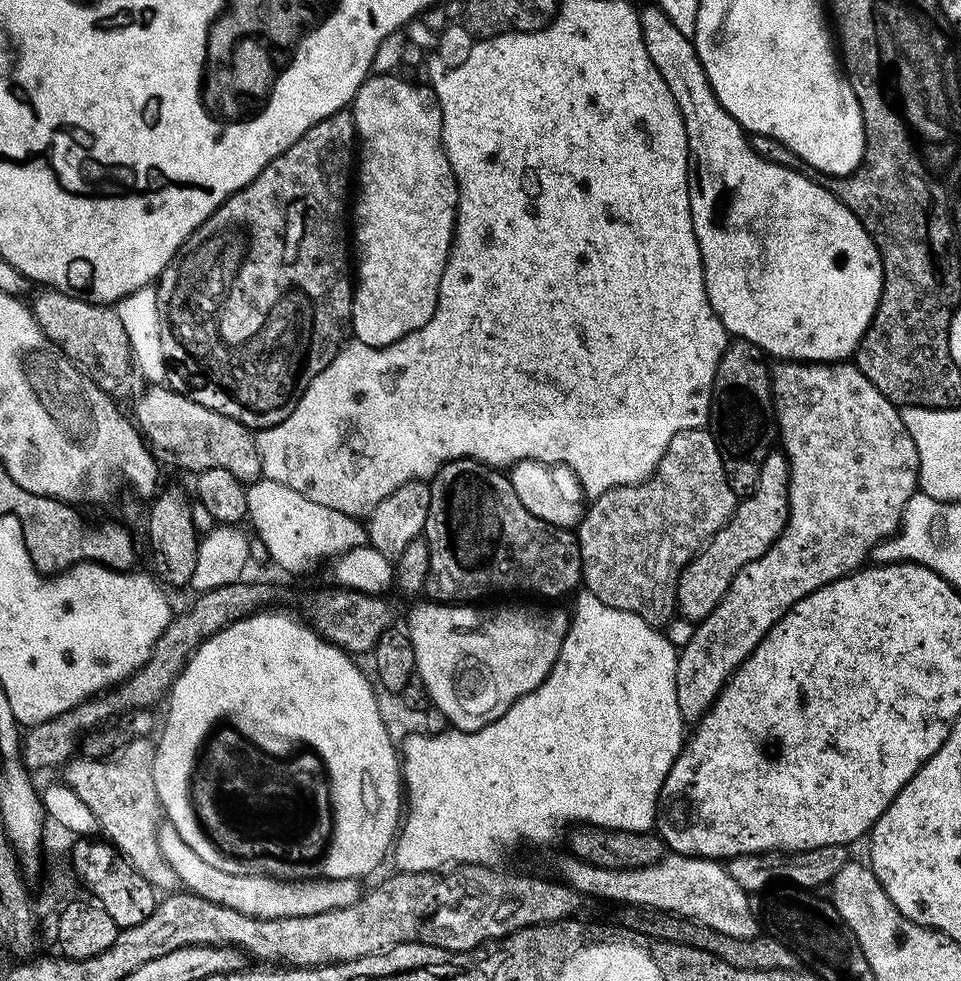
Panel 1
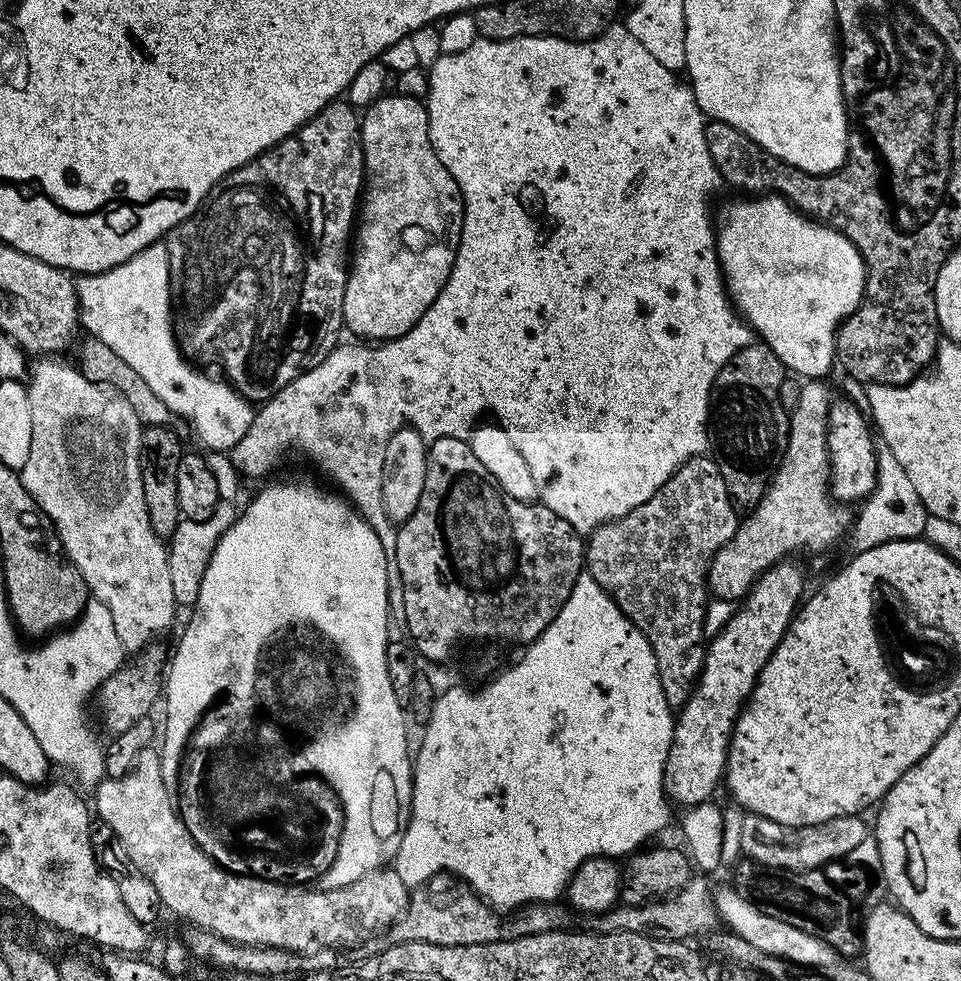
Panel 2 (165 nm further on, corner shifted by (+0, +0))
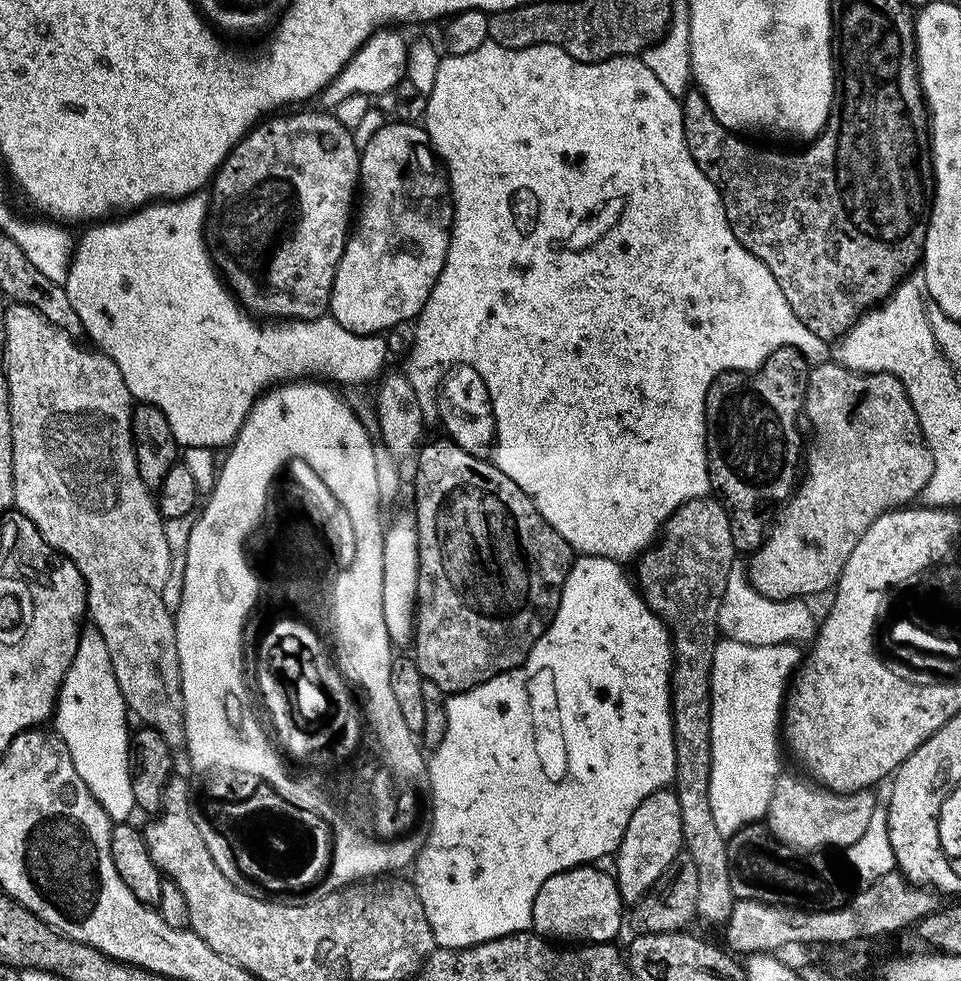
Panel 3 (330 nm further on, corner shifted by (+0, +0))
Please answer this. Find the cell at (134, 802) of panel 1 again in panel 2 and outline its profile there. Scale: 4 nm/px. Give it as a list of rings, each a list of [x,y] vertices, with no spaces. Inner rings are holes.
[[[149,746],[142,750],[130,774],[113,780],[101,780],[94,789],[94,795],[94,812],[99,823],[114,830],[116,840],[126,846],[130,862],[134,862],[134,866],[138,866],[138,870],[142,870],[142,874],[150,878],[154,890],[158,890],[161,905],[167,911],[169,908],[174,915],[189,920],[189,925],[227,940],[239,944],[258,944],[262,948],[281,948],[297,954],[304,954],[315,948],[336,950],[339,949],[339,944],[360,944],[363,940],[370,939],[375,932],[383,933],[401,919],[408,908],[409,885],[404,884],[402,878],[398,878],[396,869],[392,866],[370,870],[370,874],[362,874],[362,878],[358,878],[358,882],[350,882],[350,886],[316,886],[316,889],[292,889],[287,888],[287,883],[284,882],[247,874],[231,876],[230,873],[223,872],[212,861],[215,859],[209,853],[203,852],[194,842],[194,838],[190,838],[190,830],[186,830],[180,813],[176,811],[174,797],[166,782],[162,782],[162,762],[155,747]]]

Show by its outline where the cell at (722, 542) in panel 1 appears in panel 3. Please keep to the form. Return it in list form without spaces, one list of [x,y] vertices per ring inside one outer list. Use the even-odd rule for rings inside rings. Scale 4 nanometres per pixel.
[[[835,362],[815,365],[808,374],[808,389],[804,395],[803,415],[806,420],[808,416],[809,422],[812,423],[812,428],[816,431],[817,438],[820,439],[820,445],[809,456],[807,453],[806,471],[797,483],[796,490],[792,493],[792,499],[787,501],[786,507],[779,513],[775,523],[771,525],[770,531],[765,535],[760,547],[751,553],[750,559],[747,561],[749,582],[754,590],[768,599],[811,598],[810,596],[816,596],[819,592],[826,591],[827,588],[828,591],[835,589],[836,583],[840,581],[842,570],[846,566],[846,558],[850,558],[850,554],[854,554],[854,546],[858,546],[858,538],[862,538],[862,534],[866,534],[866,530],[883,512],[911,505],[915,501],[912,499],[915,496],[917,499],[923,493],[926,482],[930,482],[930,474],[934,470],[934,458],[930,446],[922,434],[918,414],[914,414],[914,406],[902,386],[902,382],[897,376],[891,376],[888,372],[851,372],[849,368],[844,368]]]

